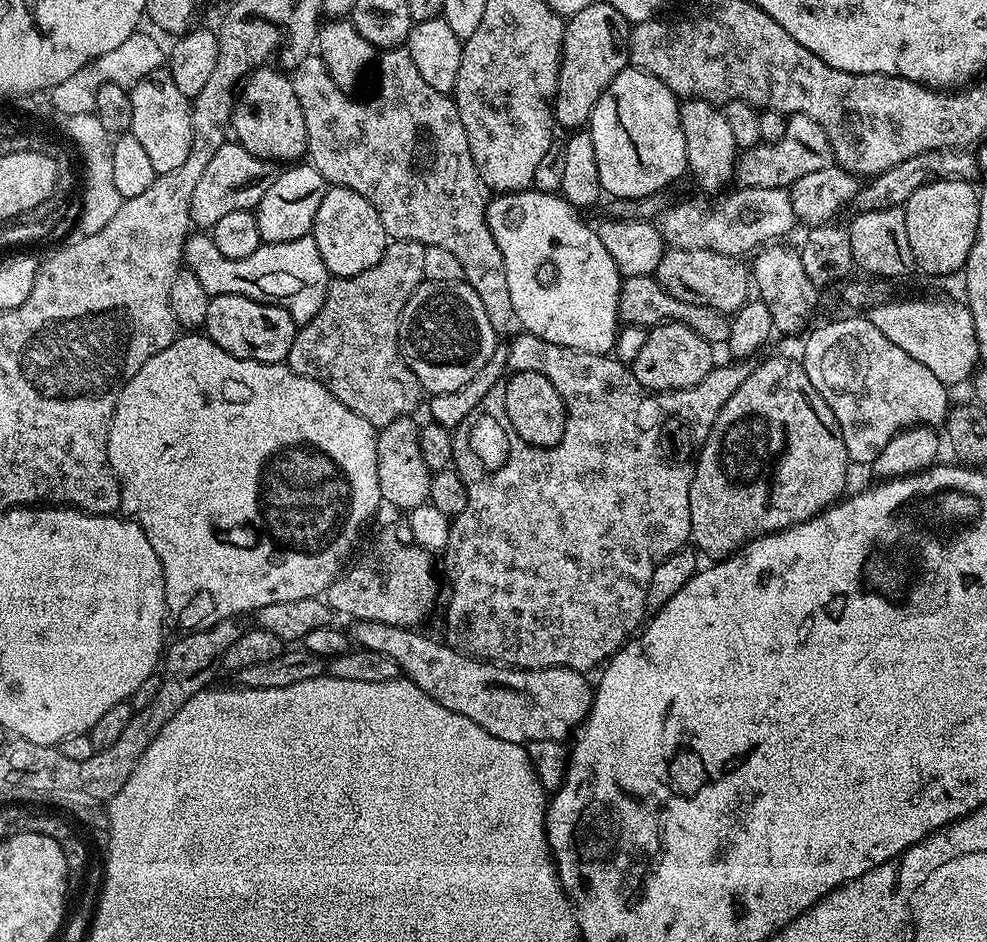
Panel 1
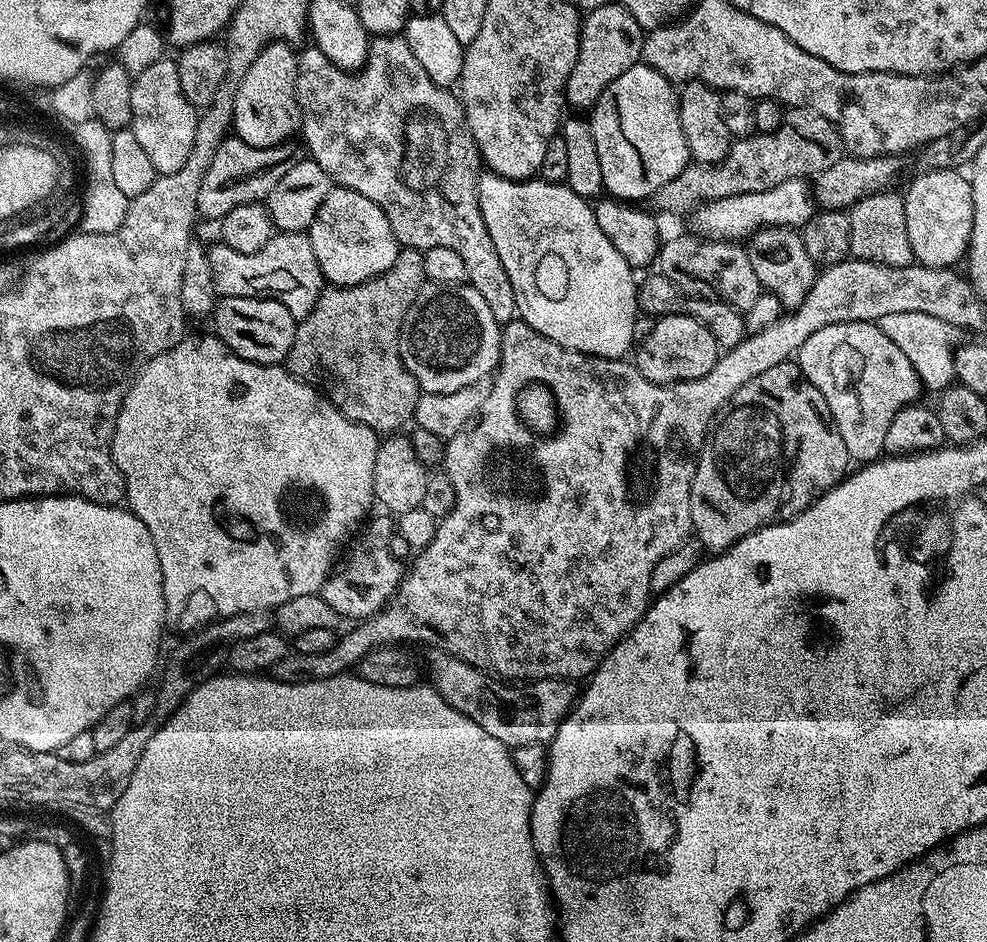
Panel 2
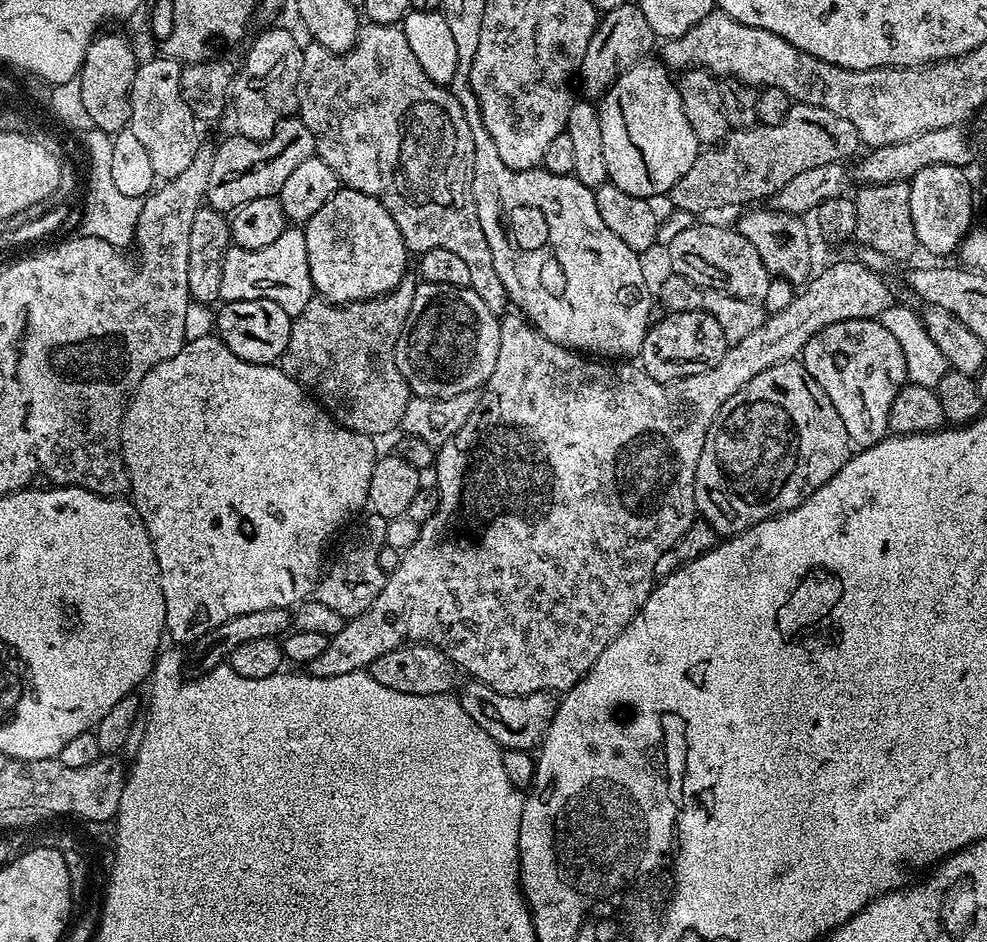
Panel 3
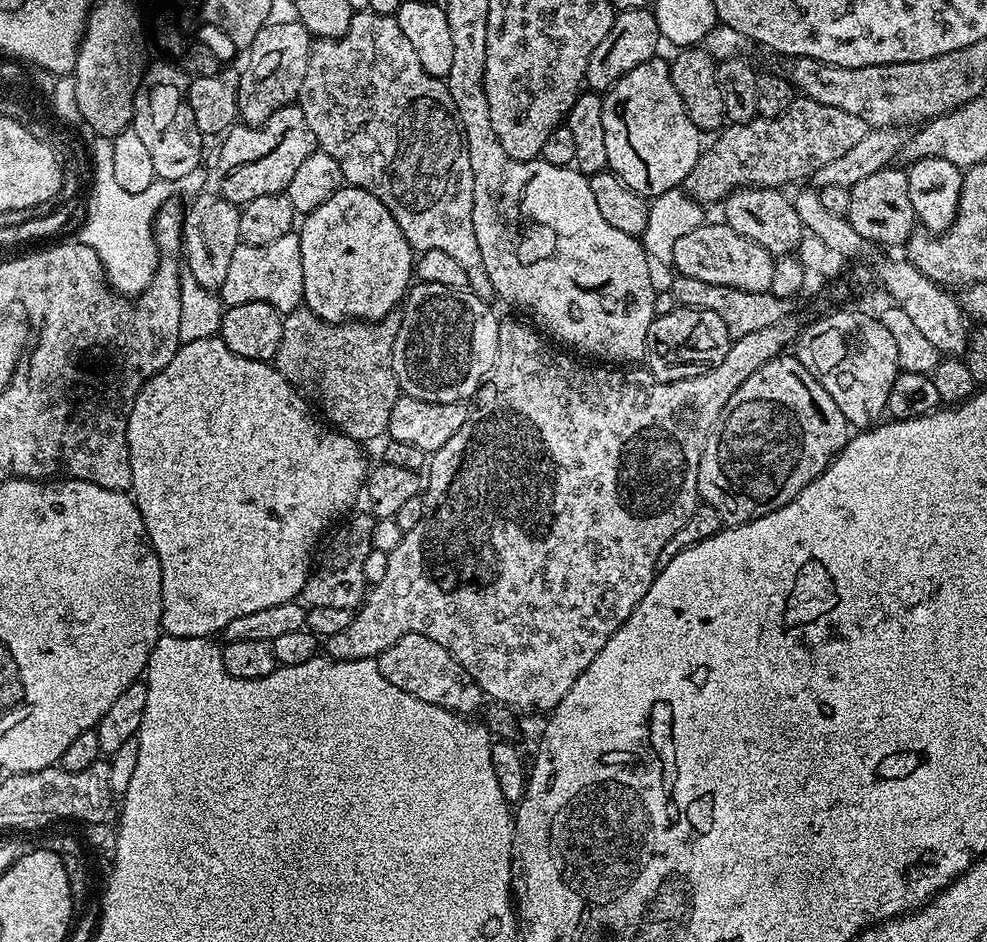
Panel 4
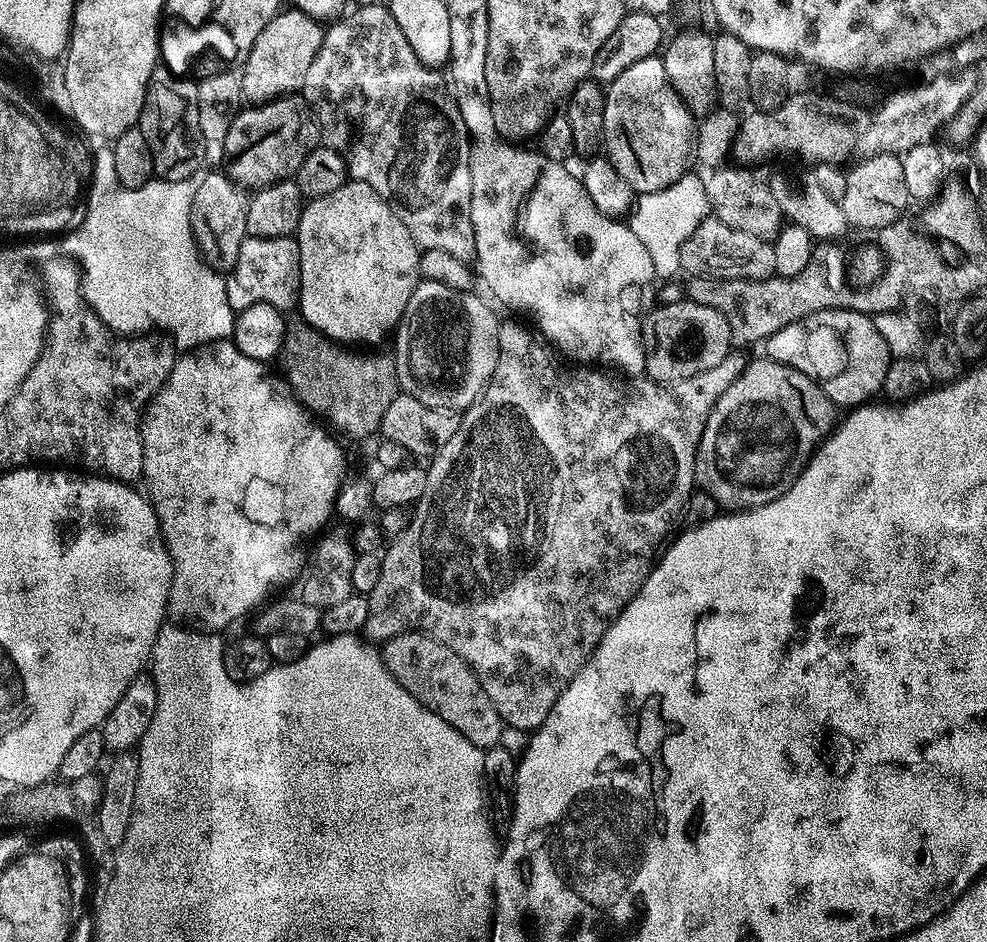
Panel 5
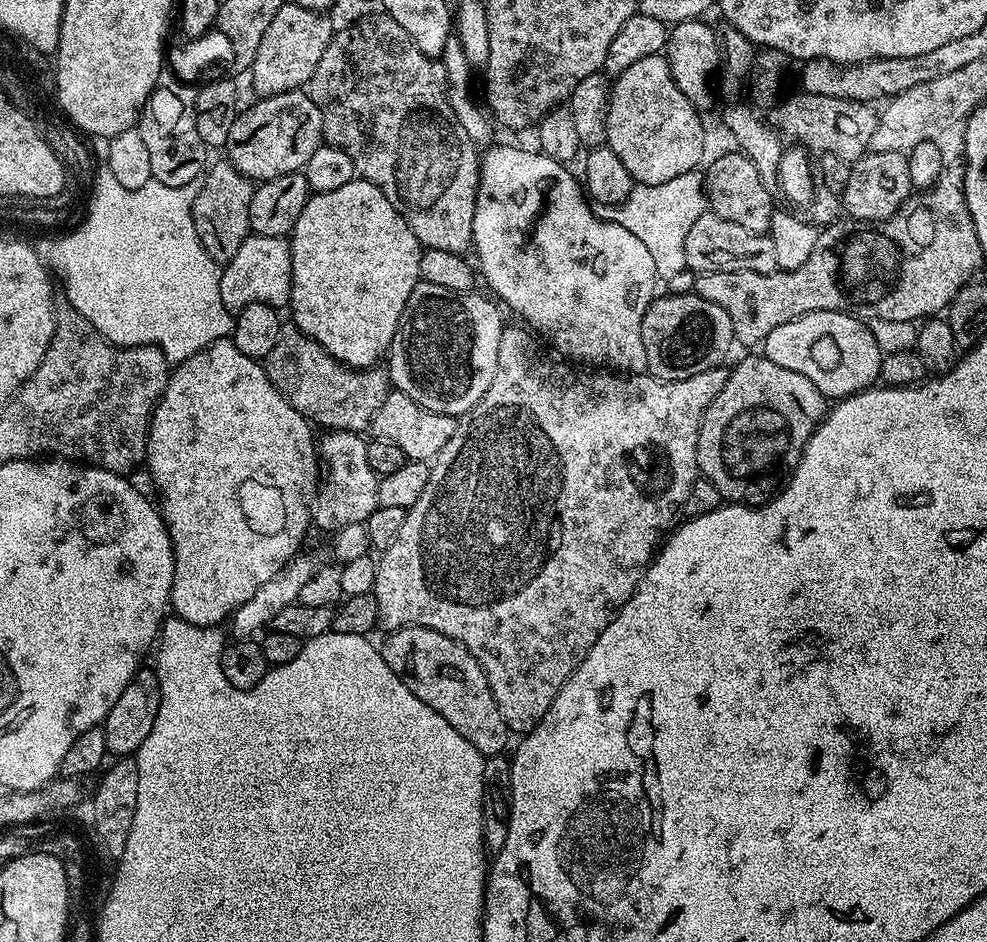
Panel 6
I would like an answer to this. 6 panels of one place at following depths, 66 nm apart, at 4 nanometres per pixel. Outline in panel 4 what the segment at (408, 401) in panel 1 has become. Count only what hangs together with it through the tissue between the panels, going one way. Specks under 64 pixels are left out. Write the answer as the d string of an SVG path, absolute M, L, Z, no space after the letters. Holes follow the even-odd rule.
M306 306L295 308L283 317L282 338L278 342L274 367L292 383L293 388L309 405L319 409L322 416L324 411L323 419L335 431L361 442L376 440L387 433L390 414L402 394L400 383L394 374L394 342L398 338L400 318L401 313L395 311L371 322L349 320L342 324L331 324L318 318Z

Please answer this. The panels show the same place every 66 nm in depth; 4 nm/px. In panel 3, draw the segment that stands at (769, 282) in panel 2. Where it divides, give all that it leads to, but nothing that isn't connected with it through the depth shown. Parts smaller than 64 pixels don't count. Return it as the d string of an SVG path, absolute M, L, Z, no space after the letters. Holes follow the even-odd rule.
M752 206L741 211L744 213L741 214L740 221L735 221L734 227L742 234L742 238L746 238L746 242L754 242L754 250L758 250L758 258L762 258L762 266L766 266L770 275L781 280L788 280L794 286L803 285L813 271L812 244L808 241L808 228L803 224L805 221L801 217L790 215L789 212L782 212L775 206L764 207L768 206Z

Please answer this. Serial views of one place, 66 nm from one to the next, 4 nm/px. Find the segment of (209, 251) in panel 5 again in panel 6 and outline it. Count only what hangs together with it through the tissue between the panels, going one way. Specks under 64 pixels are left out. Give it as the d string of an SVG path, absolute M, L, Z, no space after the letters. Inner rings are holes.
M218 160L207 169L201 179L198 194L195 195L191 208L191 217L194 218L194 228L198 233L199 241L202 242L203 249L217 262L223 266L228 263L230 258L234 258L245 237L249 235L249 206L250 198L254 191L251 180L243 175L234 178L229 170L226 170L226 162Z

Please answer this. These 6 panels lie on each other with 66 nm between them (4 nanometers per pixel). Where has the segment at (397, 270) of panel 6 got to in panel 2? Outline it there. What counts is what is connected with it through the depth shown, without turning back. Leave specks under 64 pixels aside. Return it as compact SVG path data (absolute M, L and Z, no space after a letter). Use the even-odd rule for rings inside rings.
M339 186L332 187L330 194L326 194L314 222L306 231L325 281L338 288L358 286L390 270L402 247L394 230L390 230L390 218L386 218L370 198L358 194L358 190Z

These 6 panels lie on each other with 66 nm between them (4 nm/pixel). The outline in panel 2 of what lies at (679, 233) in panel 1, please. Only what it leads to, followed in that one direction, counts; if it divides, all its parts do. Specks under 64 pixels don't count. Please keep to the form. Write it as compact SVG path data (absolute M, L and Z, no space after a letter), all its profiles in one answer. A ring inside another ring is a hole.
M807 179L791 180L774 186L774 190L738 194L734 198L706 200L692 209L691 231L705 240L747 241L759 228L794 228L800 230L817 211L813 189Z

